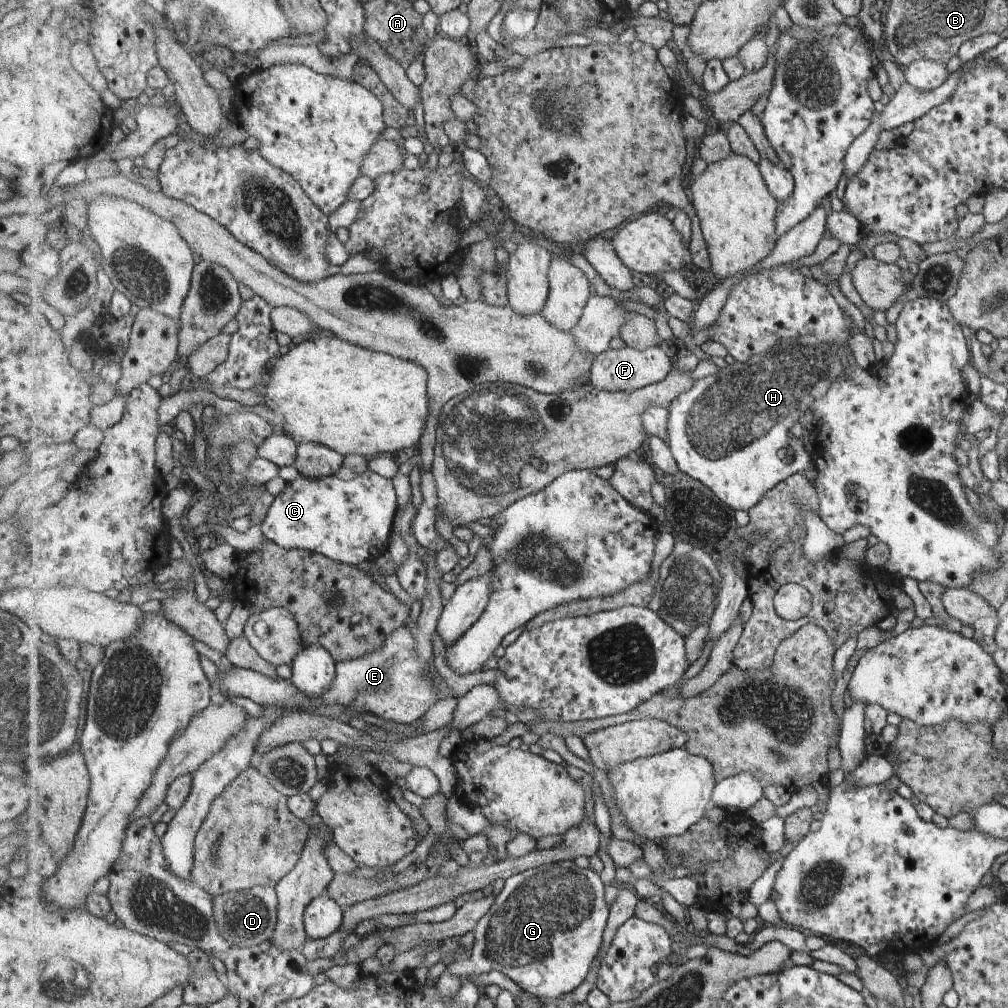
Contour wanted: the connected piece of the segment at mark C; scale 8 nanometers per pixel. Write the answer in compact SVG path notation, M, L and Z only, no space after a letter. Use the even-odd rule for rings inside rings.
M367 471L346 481L337 476L286 482L260 529L263 536L286 549L305 548L345 564L373 562L390 550L398 494L394 480Z

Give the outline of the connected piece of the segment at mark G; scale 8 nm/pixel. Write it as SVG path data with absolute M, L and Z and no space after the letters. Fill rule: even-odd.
M563 861L526 870L506 879L493 908L473 931L468 955L452 963L446 962L446 972L464 977L497 970L538 998L552 998L554 1001L561 999L565 994L573 992L579 984L584 984L585 976L589 974L591 964L601 950L610 910L605 900L604 885L591 868L581 869L577 864Z

